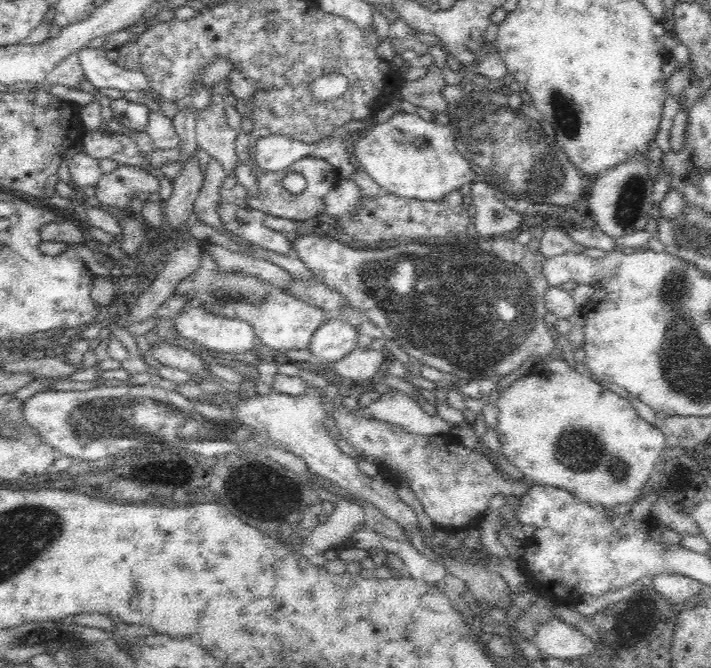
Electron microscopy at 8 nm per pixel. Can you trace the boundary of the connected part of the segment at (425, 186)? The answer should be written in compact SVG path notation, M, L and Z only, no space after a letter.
M398 112L386 122L374 124L354 147L360 168L384 193L442 202L450 192L477 179L467 159L458 153L450 127L424 120L416 112Z

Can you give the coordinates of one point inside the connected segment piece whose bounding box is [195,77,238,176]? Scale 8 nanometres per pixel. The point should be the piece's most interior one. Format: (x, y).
(213, 134)

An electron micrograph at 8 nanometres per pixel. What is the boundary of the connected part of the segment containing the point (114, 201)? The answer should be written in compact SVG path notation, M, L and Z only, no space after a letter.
M120 164L110 173L102 174L95 184L95 196L98 202L106 206L126 208L134 198L134 192L146 192L151 195L158 192L161 184L159 176L146 172L144 168Z

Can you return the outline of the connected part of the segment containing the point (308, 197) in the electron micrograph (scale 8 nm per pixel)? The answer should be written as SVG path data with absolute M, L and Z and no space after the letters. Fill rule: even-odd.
M314 157L302 158L302 160L298 160L284 170L278 170L278 172L268 172L255 165L252 165L252 171L258 178L259 191L257 195L248 194L247 202L250 208L264 212L264 214L270 214L270 216L288 218L292 221L319 218L324 215L324 197L332 188L337 186L340 179L330 164ZM292 172L302 174L306 179L306 187L299 194L289 193L282 187L282 179Z

